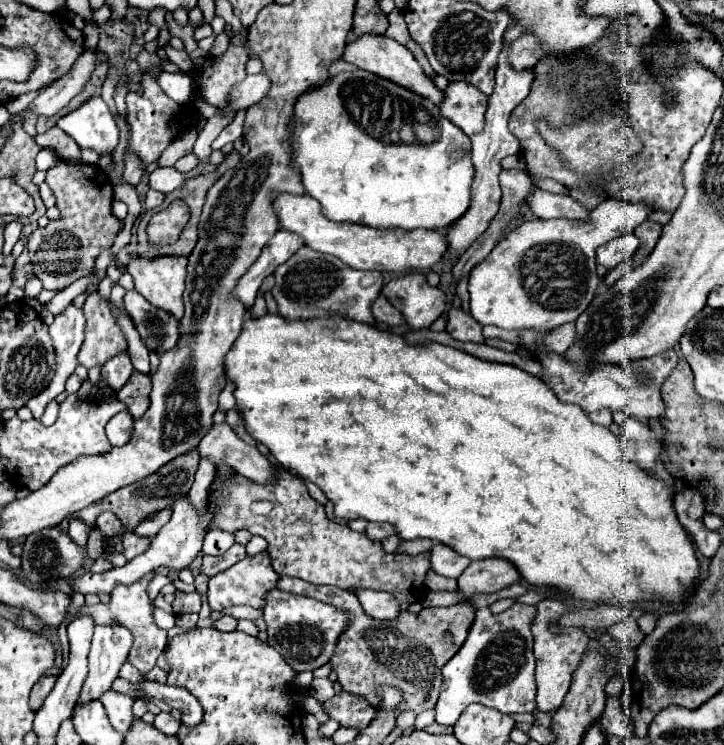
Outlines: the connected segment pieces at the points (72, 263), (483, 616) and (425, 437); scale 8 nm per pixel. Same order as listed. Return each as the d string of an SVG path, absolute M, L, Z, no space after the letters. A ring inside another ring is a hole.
M58 158L56 166L46 172L46 182L56 196L60 218L50 220L48 226L30 234L28 252L30 262L36 264L32 266L34 274L42 280L44 288L62 290L92 272L96 256L112 246L124 222L112 216L114 186L98 166Z
M516 602L502 614L492 614L490 608L476 610L476 618L468 630L462 648L442 668L442 692L436 704L438 724L456 724L464 708L472 702L486 704L504 714L532 712L536 708L536 660L532 652L530 626L536 618L536 606Z
M264 314L258 318L248 318L244 320L244 328L242 334L238 336L236 344L232 346L232 350L226 354L226 378L234 384L234 398L236 398L236 408L244 420L246 432L268 446L268 450L272 452L272 456L278 460L280 466L284 466L286 470L302 476L304 480L314 482L326 496L328 500L334 504L334 516L336 518L346 518L346 520L354 520L354 518L366 518L370 522L390 522L396 526L396 532L402 540L416 540L416 538L428 538L440 544L446 544L450 548L454 548L458 554L468 556L470 560L482 560L482 558L506 558L512 564L516 564L518 572L522 574L522 578L534 586L550 586L550 588L558 588L562 594L568 594L572 598L580 598L580 600L594 600L594 602L608 602L608 604L618 604L622 608L632 608L638 600L648 600L648 598L662 598L662 600L680 600L680 596L686 596L692 588L694 588L694 580L698 578L698 560L692 548L692 542L686 534L686 530L682 528L682 524L676 518L674 506L672 506L672 494L668 490L668 486L662 480L650 478L644 470L640 470L636 464L628 462L622 456L622 450L618 446L618 438L600 424L594 424L580 406L576 404L566 404L560 402L556 398L556 394L552 392L552 388L548 388L540 378L512 366L512 364L500 364L500 362L488 362L482 358L476 358L472 354L466 354L462 350L438 344L438 342L424 342L424 344L408 344L406 338L402 334L396 334L392 330L384 330L384 328L376 328L372 324L364 324L364 322L356 322L350 320L346 316L340 314L330 314L326 318L312 318L312 320L286 320L280 314Z

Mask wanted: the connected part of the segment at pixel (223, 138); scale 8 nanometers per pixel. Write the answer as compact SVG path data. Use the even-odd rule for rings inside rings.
M238 110L238 112L236 112L236 116L234 116L234 120L232 120L232 124L228 124L228 126L220 132L220 136L214 140L212 148L214 148L214 150L220 150L224 144L238 140L238 138L242 136L244 118L246 118L246 110Z

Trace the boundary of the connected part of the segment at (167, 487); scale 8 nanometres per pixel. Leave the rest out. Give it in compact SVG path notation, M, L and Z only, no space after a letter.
M198 450L186 452L184 456L172 460L172 464L166 464L164 468L160 468L160 472L154 472L152 476L148 476L148 480L138 484L138 490L136 490L136 484L130 484L128 488L120 488L118 492L112 492L106 498L98 500L96 504L90 504L88 508L76 512L76 518L82 518L84 522L94 526L94 520L98 518L98 514L104 512L104 510L110 510L110 512L114 512L122 520L122 524L128 530L132 530L146 516L150 516L154 512L160 512L166 506L172 506L172 502L176 502L176 500L180 500L180 498L184 498L188 494L188 490L192 488L192 482L194 482L194 472L198 468L198 462L200 462Z

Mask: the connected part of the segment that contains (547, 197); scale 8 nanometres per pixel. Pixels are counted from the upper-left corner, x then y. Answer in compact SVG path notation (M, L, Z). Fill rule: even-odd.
M536 190L530 198L528 198L528 206L530 210L542 218L542 220L550 220L550 218L568 218L568 220L586 220L588 218L588 210L576 202L570 196L562 196L562 194L550 194L544 190Z

